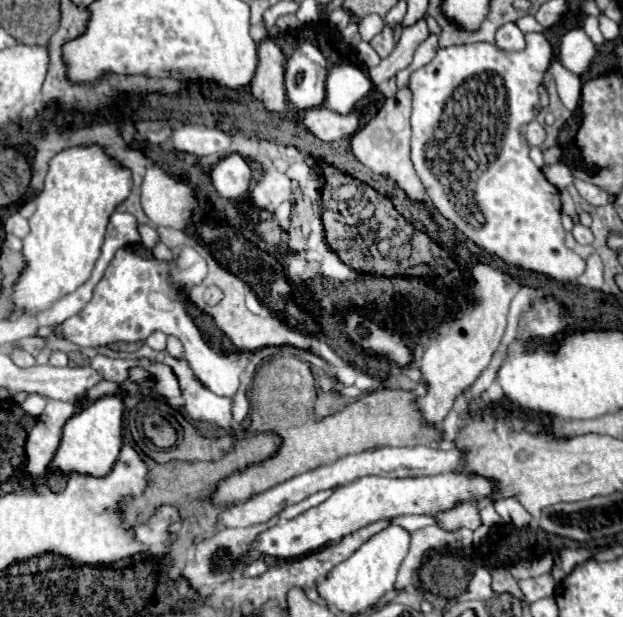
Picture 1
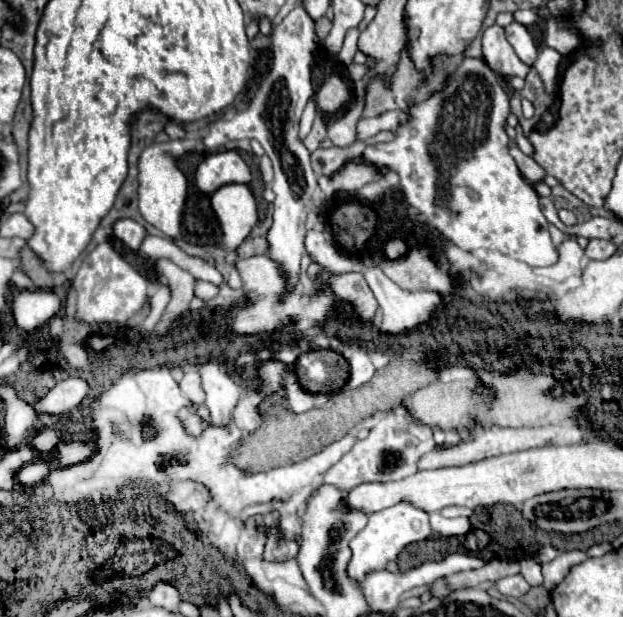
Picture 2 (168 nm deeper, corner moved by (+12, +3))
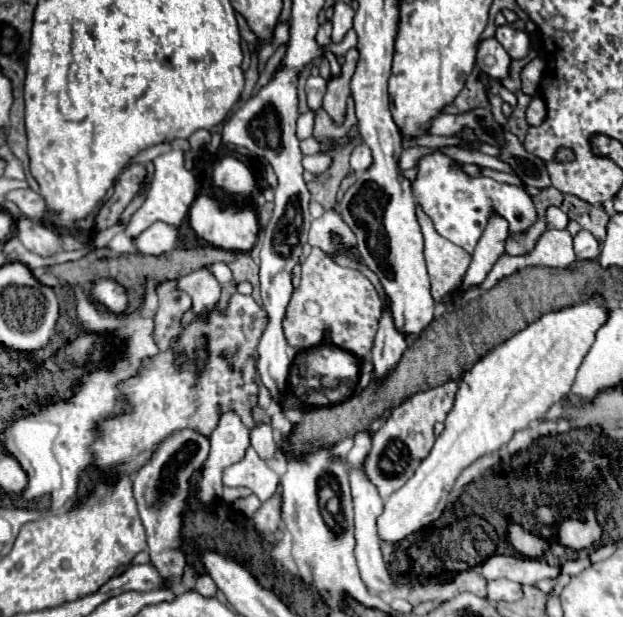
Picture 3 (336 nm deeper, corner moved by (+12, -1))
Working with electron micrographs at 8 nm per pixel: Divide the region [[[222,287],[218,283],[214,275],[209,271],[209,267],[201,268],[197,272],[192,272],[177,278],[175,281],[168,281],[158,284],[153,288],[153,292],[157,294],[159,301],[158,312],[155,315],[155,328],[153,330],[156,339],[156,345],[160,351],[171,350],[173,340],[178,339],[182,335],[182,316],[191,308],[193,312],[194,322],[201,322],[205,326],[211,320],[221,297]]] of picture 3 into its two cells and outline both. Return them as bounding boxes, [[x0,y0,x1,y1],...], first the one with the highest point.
[[175,267,222,326],[153,281,192,351]]

